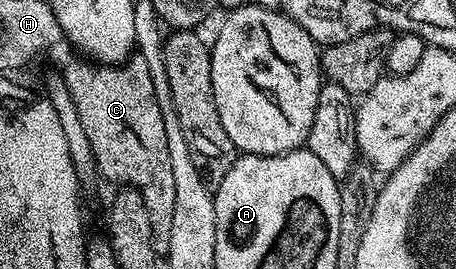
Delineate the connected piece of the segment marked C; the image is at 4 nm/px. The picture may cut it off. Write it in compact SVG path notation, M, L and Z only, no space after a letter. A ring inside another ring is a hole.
M138 55L128 57L121 65L94 65L87 59L78 60L62 67L61 74L73 97L73 103L76 104L81 124L85 127L99 176L104 182L116 181L116 186L130 187L141 195L145 207L149 209L149 223L153 223L156 250L165 251L169 247L169 230L173 227L173 202L177 195L173 188L173 167L169 163L165 119L155 98L153 79L149 79L149 65Z

